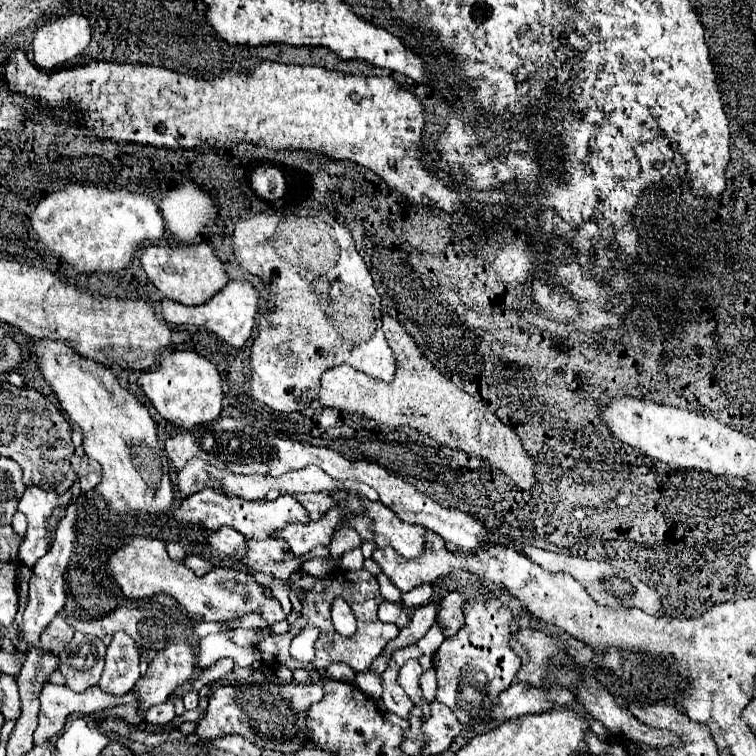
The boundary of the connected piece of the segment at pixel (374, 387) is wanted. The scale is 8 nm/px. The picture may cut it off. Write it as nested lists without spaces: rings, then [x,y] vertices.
[[[382,318],[382,330],[394,350],[394,356],[398,358],[398,374],[394,380],[385,383],[354,370],[348,364],[342,364],[322,374],[320,402],[346,412],[358,412],[388,426],[418,428],[422,434],[432,436],[440,444],[460,448],[490,462],[520,488],[532,488],[536,484],[536,460],[524,450],[520,436],[480,400],[458,388],[450,378],[436,370],[436,366],[430,366],[430,362],[422,358],[422,350],[416,346],[414,338],[402,330],[394,318]]]

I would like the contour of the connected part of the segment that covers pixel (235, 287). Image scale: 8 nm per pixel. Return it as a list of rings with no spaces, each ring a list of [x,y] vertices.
[[[230,280],[220,294],[216,294],[214,298],[210,298],[206,304],[200,304],[200,306],[184,306],[174,300],[162,300],[162,314],[168,324],[176,324],[176,326],[184,326],[184,328],[204,326],[210,332],[218,334],[230,346],[240,348],[252,336],[252,330],[256,324],[258,302],[260,302],[260,292],[252,282]]]

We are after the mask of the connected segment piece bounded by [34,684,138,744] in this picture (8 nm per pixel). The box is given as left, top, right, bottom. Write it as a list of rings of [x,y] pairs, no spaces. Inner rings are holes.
[[[46,684],[42,688],[42,694],[40,694],[40,716],[38,716],[38,728],[34,732],[34,744],[42,744],[42,742],[50,740],[54,734],[58,734],[58,730],[62,730],[64,720],[66,720],[68,714],[86,714],[86,716],[92,716],[98,710],[106,710],[106,708],[112,708],[112,706],[118,706],[118,704],[138,706],[138,696],[134,692],[128,692],[124,696],[114,696],[114,694],[104,692],[100,686],[92,686],[90,690],[78,694],[78,692],[72,692],[68,686]]]

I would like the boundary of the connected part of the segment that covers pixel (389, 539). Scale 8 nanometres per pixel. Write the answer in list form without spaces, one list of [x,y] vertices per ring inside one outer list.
[[[362,498],[364,514],[346,520],[364,540],[374,540],[378,546],[390,546],[404,558],[420,558],[426,546],[426,528],[402,522],[382,502]]]

